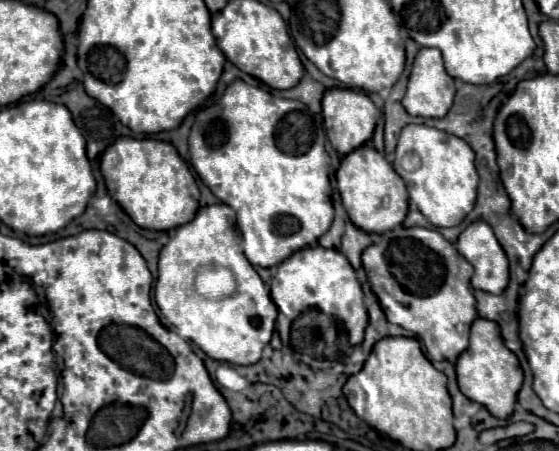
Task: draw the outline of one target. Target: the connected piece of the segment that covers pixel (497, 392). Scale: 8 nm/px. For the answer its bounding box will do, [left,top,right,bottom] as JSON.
[456,318,524,418]

